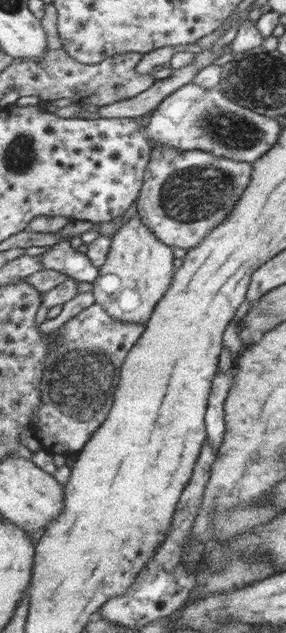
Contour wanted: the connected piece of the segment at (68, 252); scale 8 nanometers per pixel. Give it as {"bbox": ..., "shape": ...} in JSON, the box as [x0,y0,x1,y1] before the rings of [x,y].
{"bbox":[38,239,100,283],"shape":[[[69,239],[54,245],[51,250],[38,256],[45,270],[55,270],[66,273],[69,277],[77,281],[94,283],[99,277],[100,268],[93,265],[87,254],[76,251],[71,247]]]}

